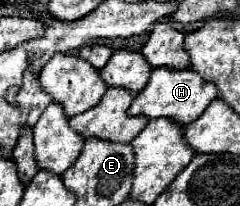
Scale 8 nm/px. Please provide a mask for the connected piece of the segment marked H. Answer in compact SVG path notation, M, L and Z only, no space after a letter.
M155 68L151 72L147 86L133 98L133 104L127 110L127 114L131 116L145 114L149 118L167 116L181 124L189 124L203 114L203 110L209 106L213 98L215 98L215 84L207 84L207 80L195 76L195 72L191 72L189 68L183 68L183 72L171 72L171 68Z

